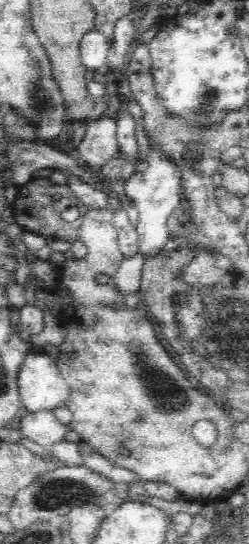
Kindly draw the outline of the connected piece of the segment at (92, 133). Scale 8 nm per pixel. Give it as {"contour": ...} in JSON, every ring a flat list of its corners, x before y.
{"contour":[[102,116,99,119,89,122,85,126,84,140,76,148,72,149,74,155,95,175,98,175,101,168,112,159,116,153,120,152,116,137,117,117]]}

